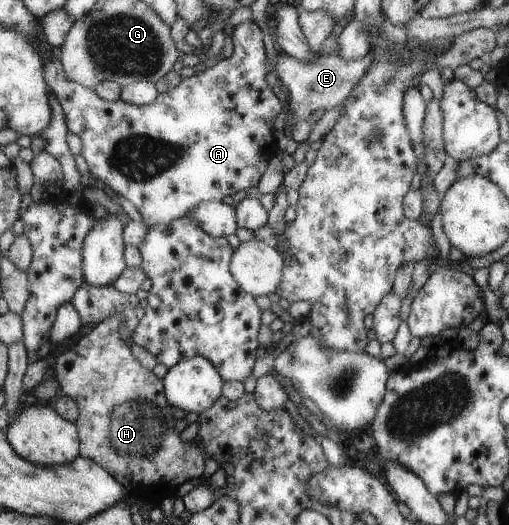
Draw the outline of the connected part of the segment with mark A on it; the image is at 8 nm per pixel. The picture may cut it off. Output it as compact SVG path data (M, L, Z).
M252 20L234 26L232 35L227 41L225 56L216 64L209 66L196 75L181 79L175 88L172 88L169 92L158 93L155 100L146 105L134 105L121 99L114 101L103 100L93 88L87 88L77 81L69 80L64 73L60 60L53 58L51 53L47 59L44 58L44 63L46 64L46 81L51 90L59 97L59 104L64 114L67 130L77 134L80 138L80 155L88 166L89 174L94 179L101 180L105 186L109 186L115 194L123 196L125 200L129 200L130 204L133 204L137 212L139 212L142 223L148 227L156 224L167 224L172 220L183 217L193 207L203 201L221 201L224 196L233 195L239 190L247 191L249 186L255 186L259 182L263 171L266 169L268 160L277 154L277 144L273 140L271 126L273 126L273 120L275 120L275 116L277 116L277 112L281 108L281 102L273 96L273 92L265 84L265 54L263 54L263 42L261 42L261 29Z

